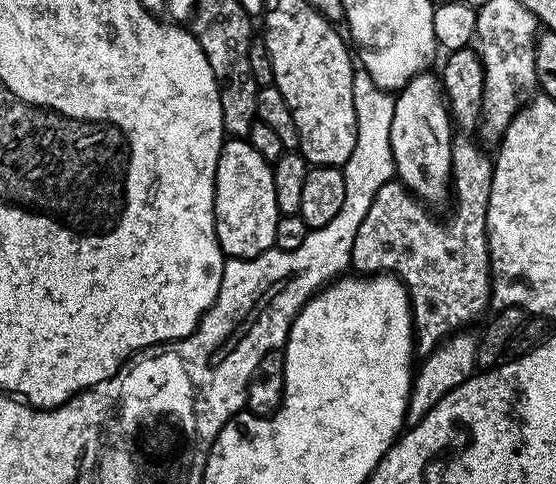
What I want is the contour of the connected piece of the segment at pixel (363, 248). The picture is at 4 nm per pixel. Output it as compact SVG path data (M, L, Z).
M467 46L449 53L445 57L446 65L440 71L444 99L453 127L457 129L450 145L454 217L437 220L429 216L427 205L409 192L405 184L392 179L376 190L372 207L364 222L360 222L360 230L356 230L356 242L352 242L350 262L355 273L389 274L397 276L406 285L410 310L414 314L414 342L422 354L433 350L446 337L469 329L470 323L492 304L486 219L494 161L482 153L483 145L466 133L479 127L486 81L483 57L472 48Z

